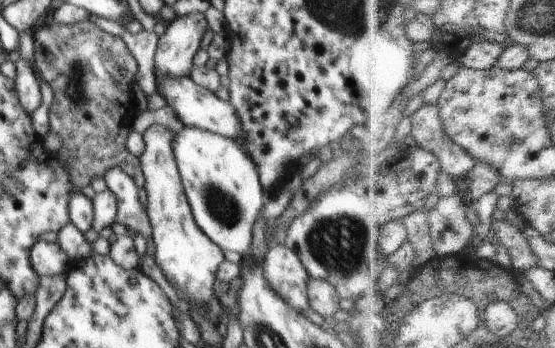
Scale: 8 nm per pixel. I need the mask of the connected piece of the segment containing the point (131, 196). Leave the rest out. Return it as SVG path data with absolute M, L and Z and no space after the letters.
M121 167L110 168L103 177L107 189L117 197L117 216L115 221L125 225L130 231L143 235L147 240L153 238L152 226L146 211L138 198L134 180Z

